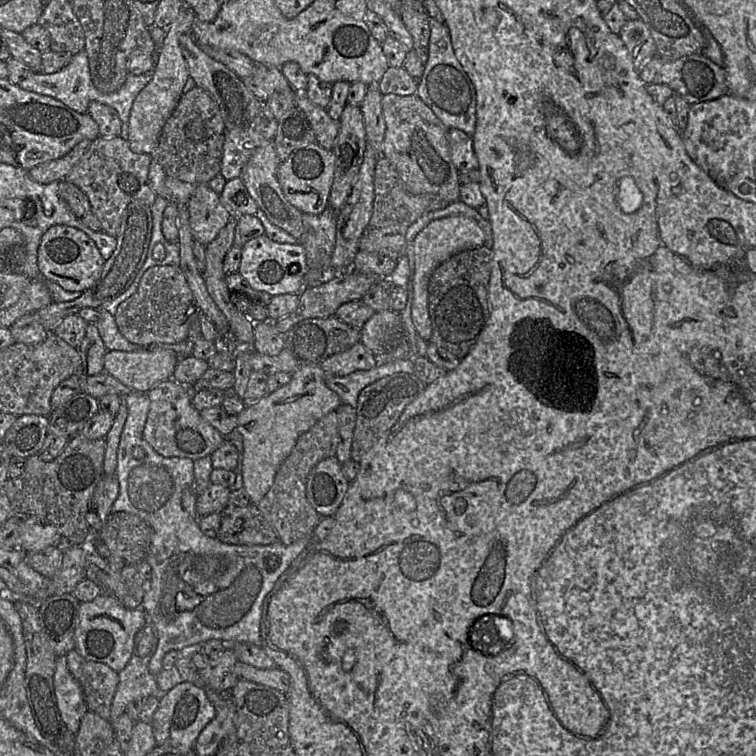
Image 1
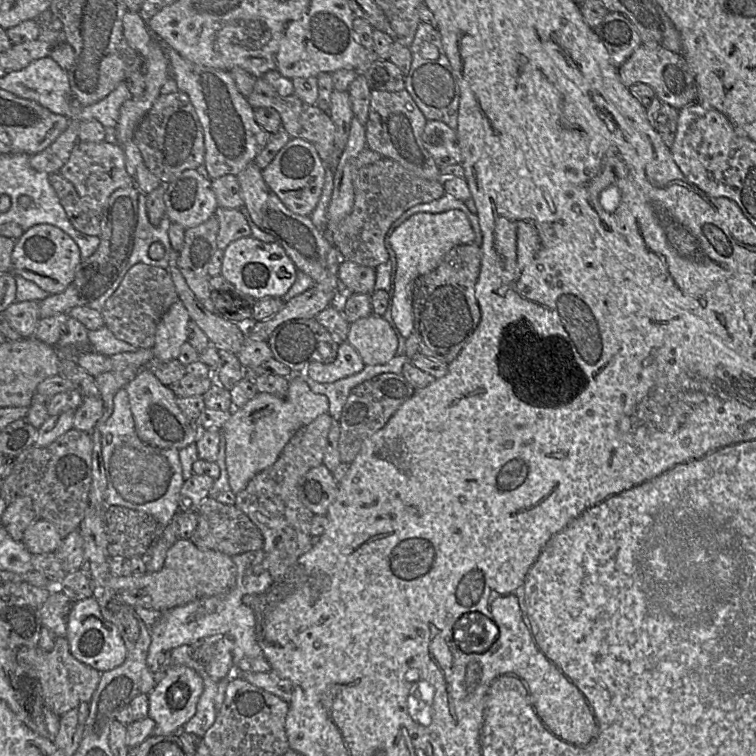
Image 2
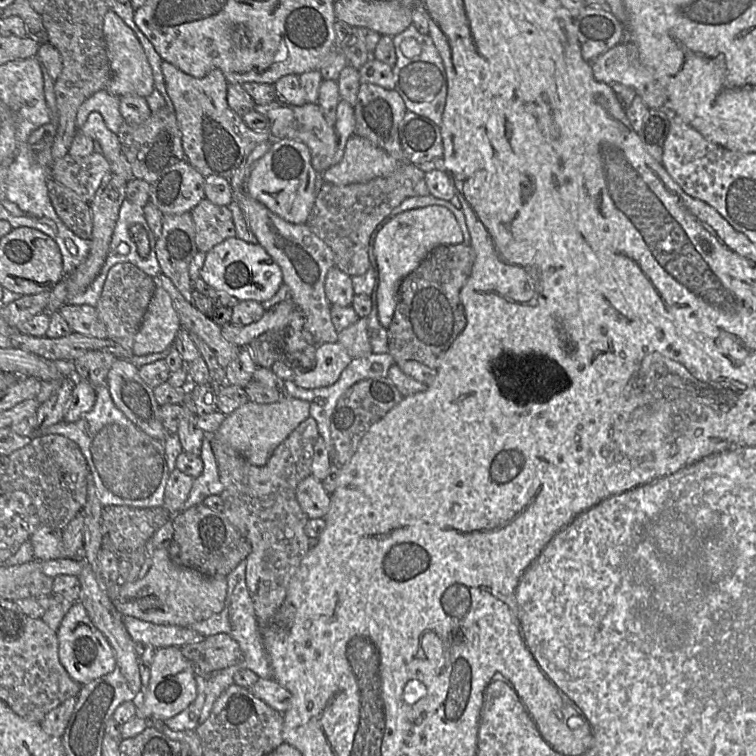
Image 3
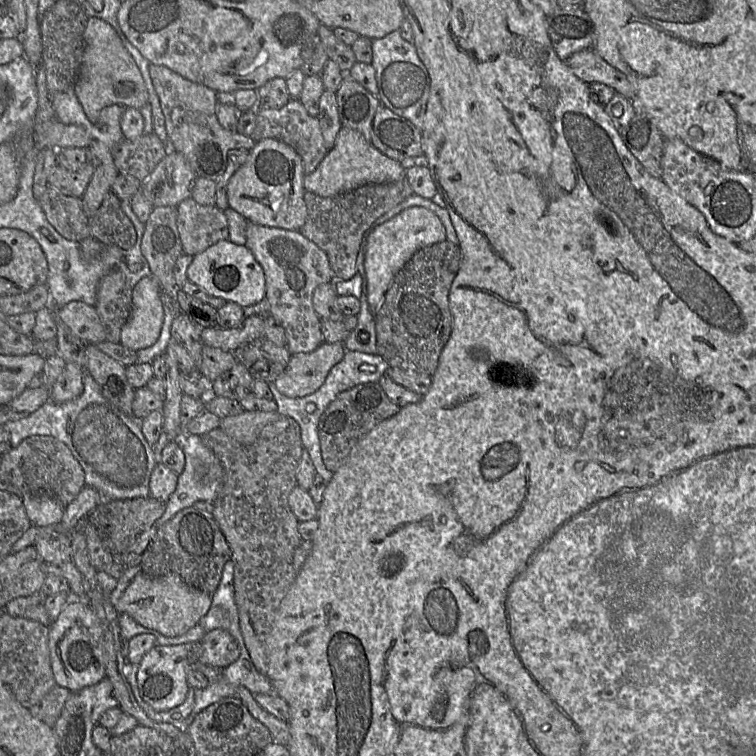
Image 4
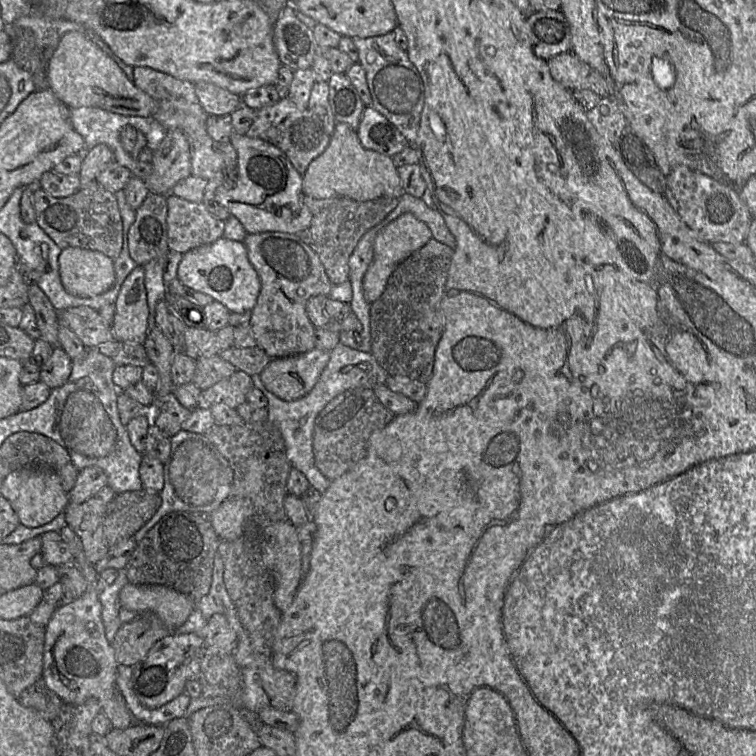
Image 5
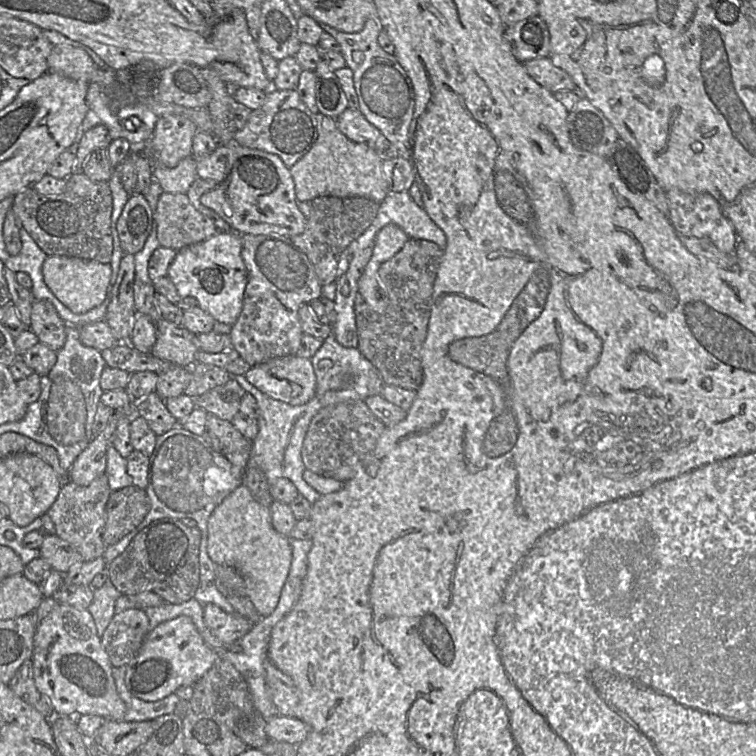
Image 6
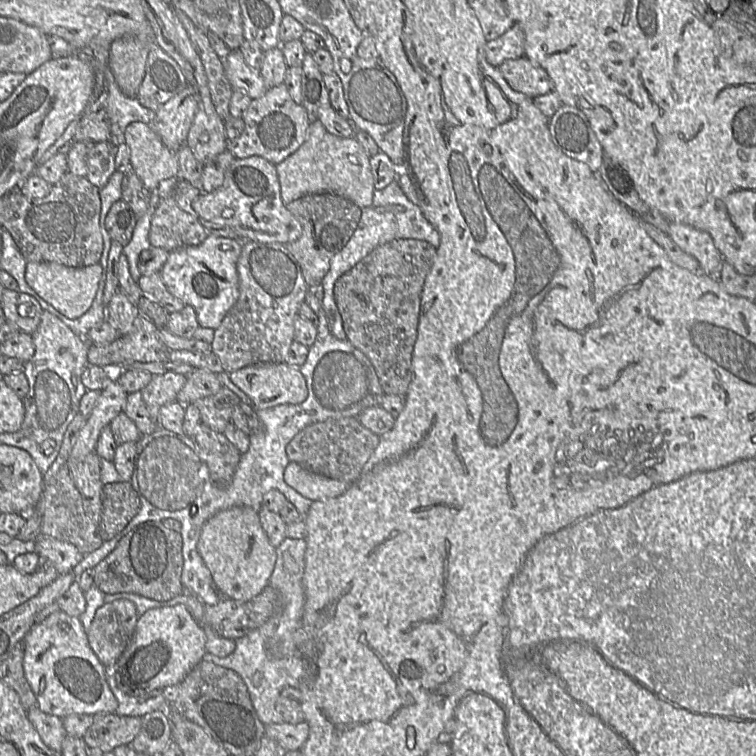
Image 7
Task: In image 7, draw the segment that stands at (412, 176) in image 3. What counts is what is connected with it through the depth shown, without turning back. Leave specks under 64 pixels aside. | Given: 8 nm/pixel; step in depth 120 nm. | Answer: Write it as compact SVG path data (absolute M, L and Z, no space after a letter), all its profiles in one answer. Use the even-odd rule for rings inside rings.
M332 193L307 194L286 204L286 207L301 224L302 234L296 241L283 245L298 261L306 284L309 287L318 286L329 271L332 258L355 232L362 209L352 201Z

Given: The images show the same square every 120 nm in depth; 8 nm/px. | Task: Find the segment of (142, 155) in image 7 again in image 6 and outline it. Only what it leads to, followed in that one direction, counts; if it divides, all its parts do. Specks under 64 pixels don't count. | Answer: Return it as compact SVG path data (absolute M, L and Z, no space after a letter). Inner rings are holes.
M191 156L181 160L173 168L157 166L153 163L152 180L159 183L164 193L186 194L197 178L196 160Z

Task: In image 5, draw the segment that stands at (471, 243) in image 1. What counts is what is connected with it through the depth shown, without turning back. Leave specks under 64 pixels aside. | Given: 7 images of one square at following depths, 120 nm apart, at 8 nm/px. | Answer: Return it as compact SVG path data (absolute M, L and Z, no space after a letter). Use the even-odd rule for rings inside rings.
M404 213L383 227L375 237L374 256L362 279L365 300L371 304L379 299L397 265L423 247L430 239L432 233L429 227L411 213Z

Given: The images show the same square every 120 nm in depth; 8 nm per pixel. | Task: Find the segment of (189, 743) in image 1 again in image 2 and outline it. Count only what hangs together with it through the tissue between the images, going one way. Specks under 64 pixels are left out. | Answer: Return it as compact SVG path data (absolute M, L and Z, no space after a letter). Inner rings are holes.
M169 665L163 679L148 694L148 717L155 722L152 735L169 735L181 731L195 714L202 692L203 680L196 671L183 665Z

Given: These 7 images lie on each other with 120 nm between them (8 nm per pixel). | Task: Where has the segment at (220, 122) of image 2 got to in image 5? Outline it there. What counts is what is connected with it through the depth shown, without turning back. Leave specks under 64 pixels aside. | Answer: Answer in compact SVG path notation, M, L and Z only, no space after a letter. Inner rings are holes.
M144 66L133 67L132 73L135 86L157 102L158 109L153 117L166 130L180 130L187 137L191 149L191 174L207 180L222 179L226 168L237 165L237 152L233 145L230 142L217 142L207 133L210 115L199 103L194 83Z

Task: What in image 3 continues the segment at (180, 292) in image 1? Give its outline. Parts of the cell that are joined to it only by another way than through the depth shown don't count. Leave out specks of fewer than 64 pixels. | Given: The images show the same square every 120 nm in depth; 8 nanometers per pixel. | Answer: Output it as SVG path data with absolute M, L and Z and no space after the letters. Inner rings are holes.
M124 262L115 264L107 273L100 299L96 305L98 316L105 325L107 338L126 349L132 349L148 305L159 283L135 265Z

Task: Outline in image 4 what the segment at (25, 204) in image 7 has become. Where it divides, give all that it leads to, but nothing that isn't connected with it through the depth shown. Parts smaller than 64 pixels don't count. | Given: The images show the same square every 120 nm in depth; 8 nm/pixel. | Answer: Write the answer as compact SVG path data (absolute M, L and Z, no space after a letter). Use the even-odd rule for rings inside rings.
M47 186L39 201L48 222L66 240L80 243L93 238L106 246L117 246L129 249L135 245L138 237L134 225L120 207L120 200L110 192L104 198L100 208L92 218L88 218L83 210L82 198L61 194Z

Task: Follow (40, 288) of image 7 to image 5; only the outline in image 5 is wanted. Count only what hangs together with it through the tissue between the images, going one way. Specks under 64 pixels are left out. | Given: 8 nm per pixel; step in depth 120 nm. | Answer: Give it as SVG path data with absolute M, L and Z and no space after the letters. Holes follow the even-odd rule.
M68 247L58 259L65 290L77 297L93 297L108 291L115 281L113 260L101 252Z

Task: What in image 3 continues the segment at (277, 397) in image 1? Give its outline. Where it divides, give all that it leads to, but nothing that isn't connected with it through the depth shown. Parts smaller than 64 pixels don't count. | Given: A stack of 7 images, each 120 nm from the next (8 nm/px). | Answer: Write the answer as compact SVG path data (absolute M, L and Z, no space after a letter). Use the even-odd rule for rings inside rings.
M283 397L281 401L270 404L248 401L227 415L214 434L249 463L263 466L267 463L274 449L309 417L310 403L305 400Z

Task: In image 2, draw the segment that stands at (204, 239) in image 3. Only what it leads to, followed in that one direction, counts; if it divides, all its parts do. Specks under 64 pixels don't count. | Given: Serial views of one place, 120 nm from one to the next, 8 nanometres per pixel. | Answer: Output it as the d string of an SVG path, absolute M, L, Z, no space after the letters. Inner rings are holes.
M218 207L214 217L219 223L218 249L224 250L233 241L251 236L251 228L240 210Z

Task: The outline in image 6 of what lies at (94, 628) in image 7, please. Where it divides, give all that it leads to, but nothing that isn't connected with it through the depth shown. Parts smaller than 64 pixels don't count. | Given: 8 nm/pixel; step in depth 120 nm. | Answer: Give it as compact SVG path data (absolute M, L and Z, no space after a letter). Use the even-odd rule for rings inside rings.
M131 608L115 613L100 637L112 666L126 666L141 648L148 632L149 620L143 610Z

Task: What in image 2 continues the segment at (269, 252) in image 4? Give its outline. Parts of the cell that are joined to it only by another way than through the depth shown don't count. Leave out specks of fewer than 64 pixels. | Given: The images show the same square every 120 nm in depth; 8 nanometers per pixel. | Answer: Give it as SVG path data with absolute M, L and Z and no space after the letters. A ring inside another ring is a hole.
M251 162L237 175L244 208L261 230L272 235L275 243L283 247L298 271L310 276L314 286L322 290L337 290L340 283L338 267L341 261L337 249L322 235L310 216L303 216L290 211L279 197L268 187L262 176L262 169Z

